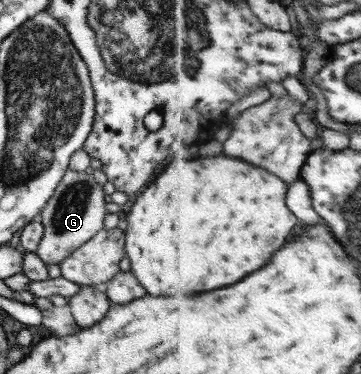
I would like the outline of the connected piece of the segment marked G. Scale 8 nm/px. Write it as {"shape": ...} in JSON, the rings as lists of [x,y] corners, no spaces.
{"shape":[[[69,169],[64,172],[53,194],[37,214],[43,234],[35,255],[44,265],[59,265],[73,250],[79,248],[99,230],[104,229],[103,219],[107,212],[103,195],[103,189],[95,182],[91,174]]]}

